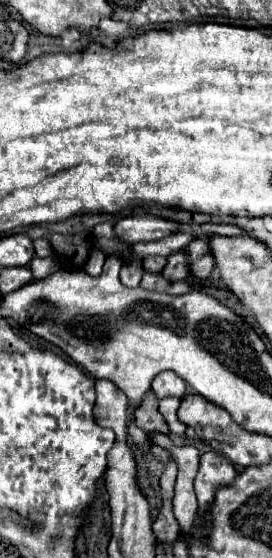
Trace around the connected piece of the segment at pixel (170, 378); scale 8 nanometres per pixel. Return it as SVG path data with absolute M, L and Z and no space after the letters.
M162 372L152 380L152 392L158 398L166 398L166 396L178 396L182 398L186 394L186 382L176 376L174 372Z

